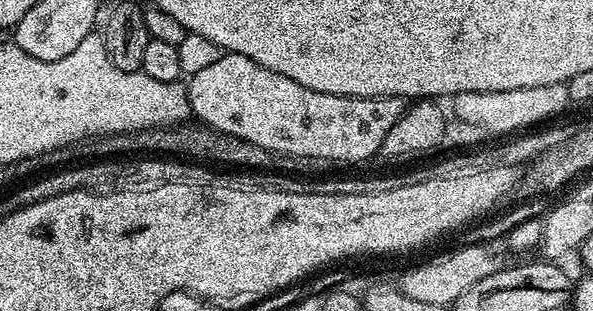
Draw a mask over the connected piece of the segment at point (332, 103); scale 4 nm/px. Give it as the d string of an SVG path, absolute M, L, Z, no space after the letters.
M225 52L211 66L190 75L187 80L189 93L189 111L202 125L215 129L216 132L225 132L235 138L243 138L247 142L255 142L255 146L263 146L263 150L275 150L279 154L295 154L303 158L327 158L334 162L342 160L345 164L357 164L360 160L369 160L380 153L383 146L383 138L387 138L387 130L395 126L395 122L405 113L407 100L404 96L336 96L335 94L323 94L315 90L307 90L299 86L299 82L291 82L291 78L283 78L283 74L275 74L275 70L267 70L267 66L259 66L251 58L247 58L238 52Z

